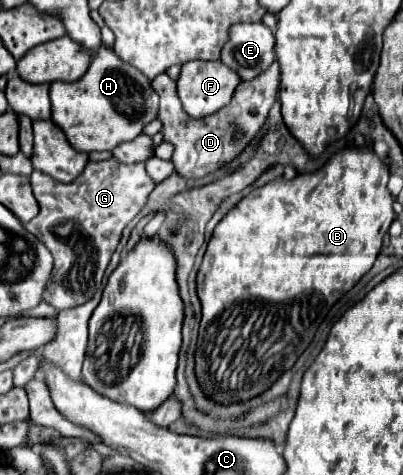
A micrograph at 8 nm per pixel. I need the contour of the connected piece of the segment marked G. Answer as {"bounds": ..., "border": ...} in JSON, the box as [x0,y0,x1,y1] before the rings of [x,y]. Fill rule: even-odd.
{"bounds":[25,158,155,312],"border":[[[111,158],[89,162],[83,174],[71,184],[61,184],[35,170],[31,174],[31,186],[41,210],[25,224],[25,230],[37,236],[53,254],[53,278],[49,278],[43,298],[59,312],[81,306],[101,288],[103,272],[125,226],[147,204],[155,184],[151,184],[151,178],[145,172],[145,164],[123,164],[117,158]]]}

